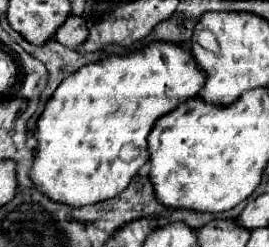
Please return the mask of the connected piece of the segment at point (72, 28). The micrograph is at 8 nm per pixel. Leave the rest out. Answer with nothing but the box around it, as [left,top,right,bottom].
[55,16,89,50]

